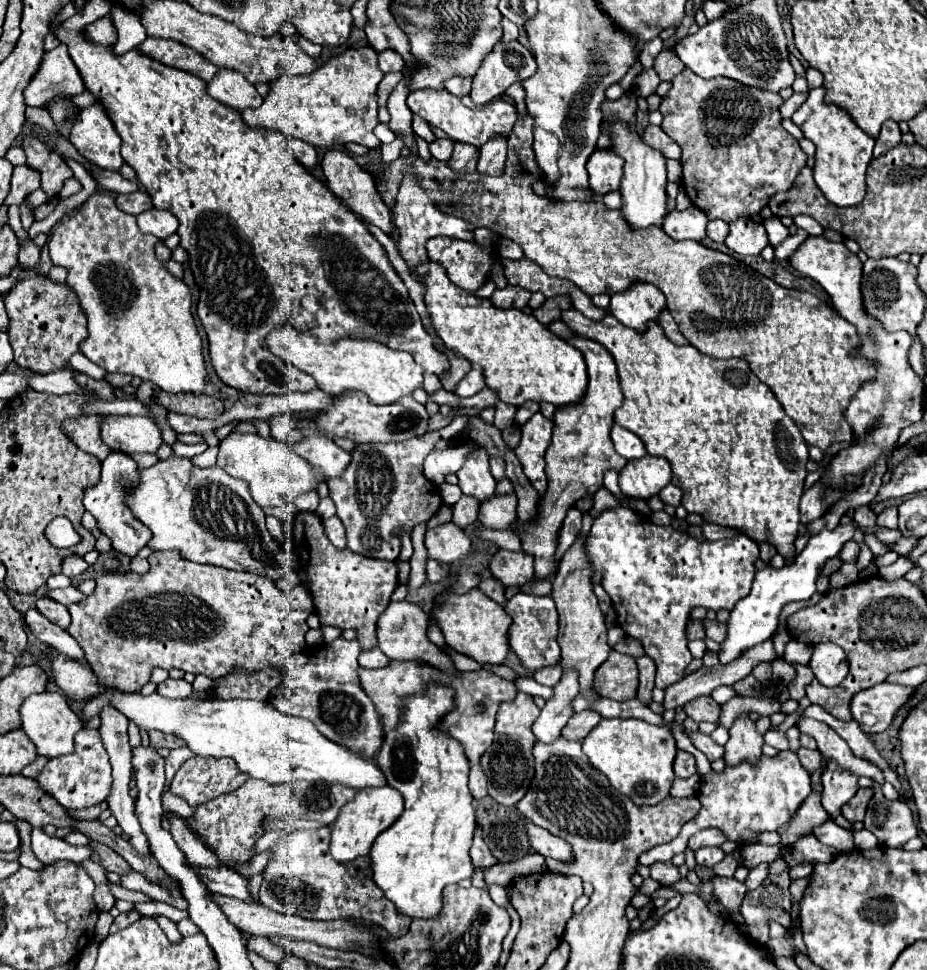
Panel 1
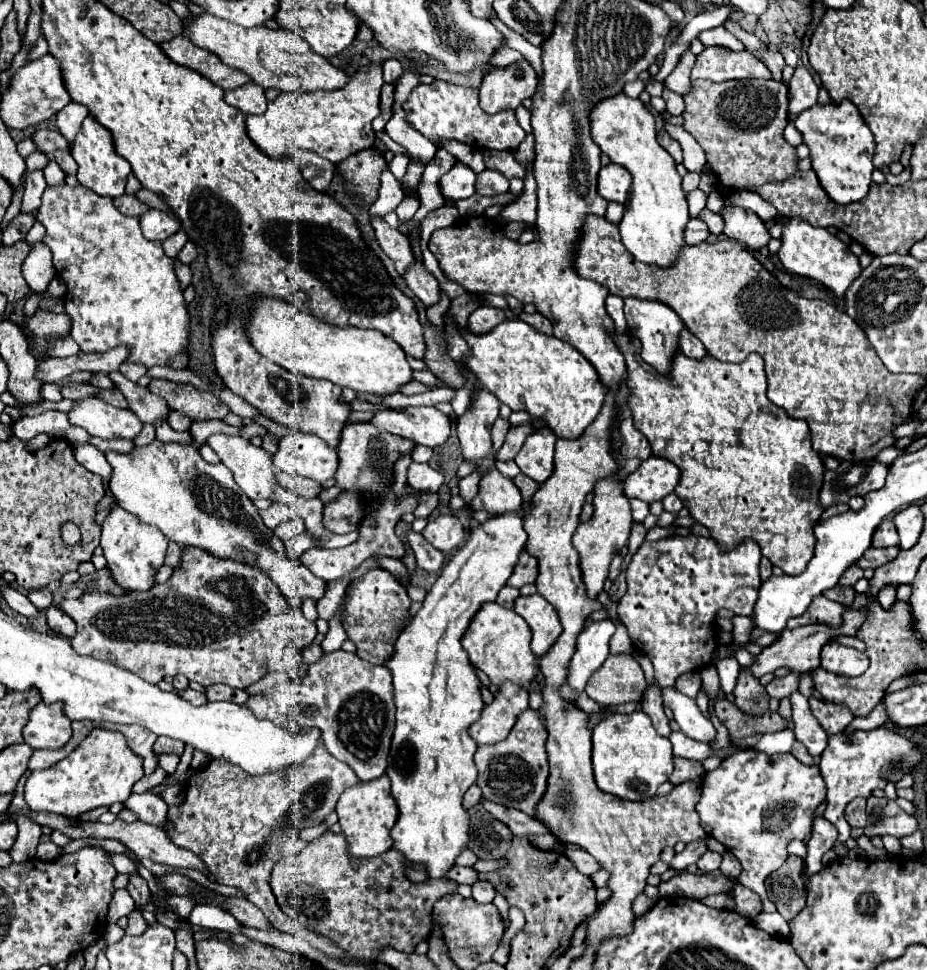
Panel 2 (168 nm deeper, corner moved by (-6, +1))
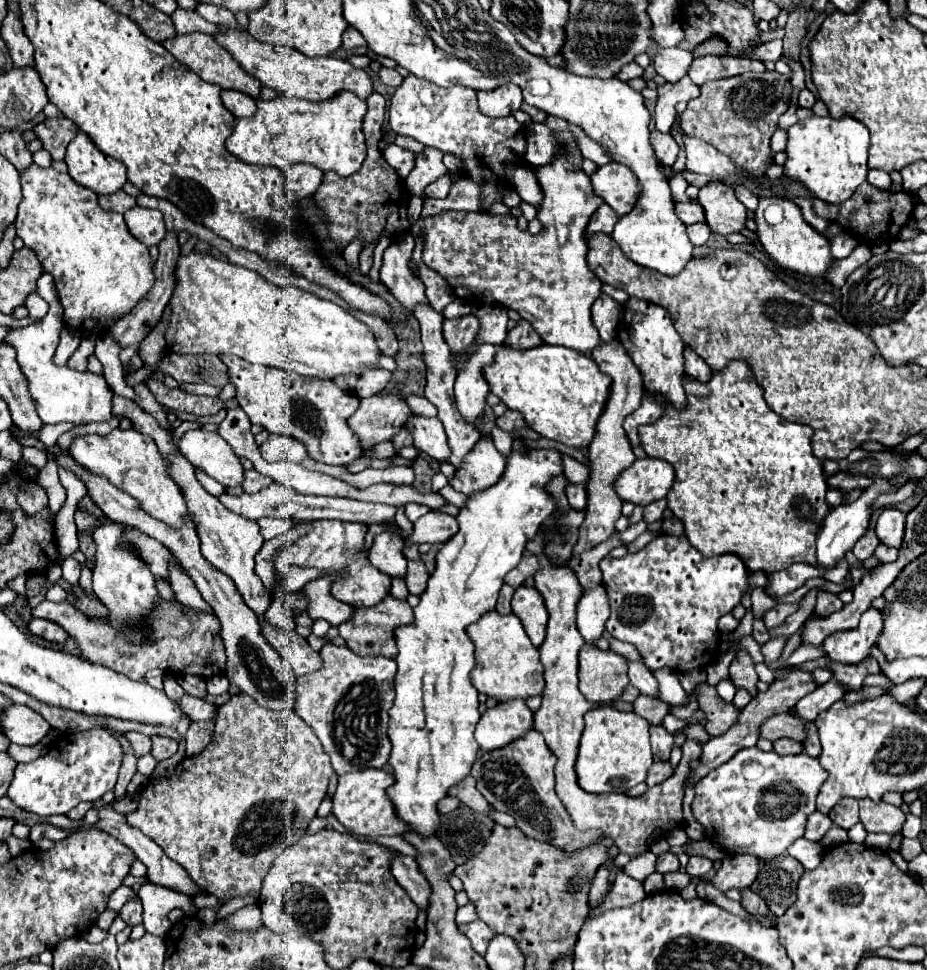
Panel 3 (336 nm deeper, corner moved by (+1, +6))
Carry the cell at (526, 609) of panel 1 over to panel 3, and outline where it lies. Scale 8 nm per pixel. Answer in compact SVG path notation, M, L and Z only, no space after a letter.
M526 586L516 588L512 598L512 610L516 610L516 616L520 618L530 642L538 648L544 642L548 622L548 612L540 592L536 588Z

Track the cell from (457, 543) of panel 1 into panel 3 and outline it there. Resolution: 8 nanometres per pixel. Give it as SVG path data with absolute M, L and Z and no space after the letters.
M430 510L428 514L424 514L414 522L414 530L404 540L404 546L422 544L422 542L444 544L456 534L456 530L458 530L458 522L454 516L444 514L440 510Z

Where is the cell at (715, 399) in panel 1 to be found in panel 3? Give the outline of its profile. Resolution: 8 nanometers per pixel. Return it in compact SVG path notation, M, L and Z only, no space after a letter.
M732 360L728 364L728 368L722 368L722 370L714 372L708 382L696 382L696 378L686 378L684 376L682 386L684 386L684 392L686 392L686 406L676 408L674 404L666 402L662 396L654 394L660 400L660 404L664 404L664 414L662 414L662 418L658 418L652 424L652 428L640 428L638 434L640 434L642 448L646 450L648 456L666 460L668 464L674 466L676 478L674 478L672 490L668 492L666 500L668 500L668 508L674 512L674 516L684 522L684 530L686 530L686 536L692 542L692 546L696 550L700 550L700 554L704 554L706 558L710 558L714 554L728 554L728 552L738 554L744 560L744 564L748 566L750 572L766 570L770 574L770 572L776 572L776 570L784 570L784 568L788 568L796 562L814 564L816 562L816 530L818 530L824 514L828 514L828 510L830 510L830 506L824 500L824 494L826 494L828 486L826 486L822 462L818 458L814 458L812 448L810 448L810 438L812 438L814 430L810 426L804 426L804 424L788 422L784 418L780 418L776 412L772 412L768 408L768 404L764 402L764 398L762 398L764 392L758 386L758 382L752 374L752 368L748 368L748 362L744 362L744 360Z

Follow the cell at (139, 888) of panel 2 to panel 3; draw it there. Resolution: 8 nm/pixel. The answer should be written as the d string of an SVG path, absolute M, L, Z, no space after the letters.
M138 896L130 898L130 900L122 906L120 916L122 916L122 920L124 920L126 924L130 924L130 926L142 922L142 904L140 904L140 898L138 898Z

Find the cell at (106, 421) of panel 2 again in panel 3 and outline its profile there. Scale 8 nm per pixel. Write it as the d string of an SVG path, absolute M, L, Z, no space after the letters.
M42 274L38 278L38 294L46 302L50 302L48 314L42 320L34 322L34 326L14 328L4 340L12 344L18 352L18 364L30 382L30 392L32 392L32 398L36 400L40 420L44 424L108 422L112 418L112 390L106 384L104 376L98 376L92 372L82 374L82 372L76 372L70 368L58 368L52 364L52 356L60 342L60 332L64 328L64 320L62 320L62 306L54 288L54 278L50 274Z

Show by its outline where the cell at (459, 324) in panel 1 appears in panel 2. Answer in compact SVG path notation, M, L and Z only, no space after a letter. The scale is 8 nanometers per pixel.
M503 321L487 335L465 335L465 341L471 347L467 367L477 375L479 383L497 395L497 399L511 407L511 411L525 411L535 419L543 419L545 425L563 439L579 437L599 415L607 387L601 383L595 367L569 343L563 343L555 337L541 335L531 325L523 321Z

